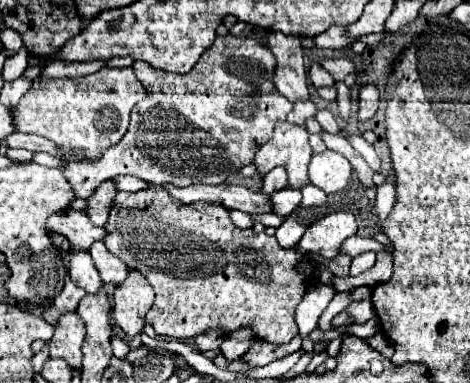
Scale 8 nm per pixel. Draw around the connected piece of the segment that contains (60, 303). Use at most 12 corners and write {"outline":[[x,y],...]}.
{"outline":[[65,276],[63,290],[45,310],[51,324],[61,312],[75,312],[85,292]]}

